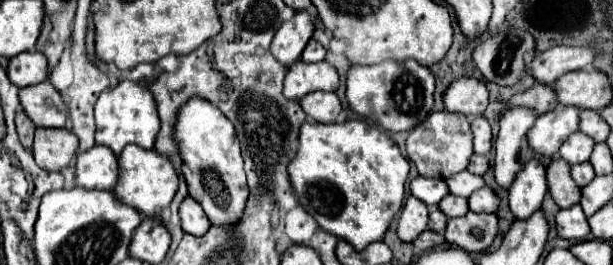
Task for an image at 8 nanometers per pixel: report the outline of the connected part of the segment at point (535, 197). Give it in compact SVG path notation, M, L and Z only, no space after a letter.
M532 157L522 171L516 173L514 183L510 185L510 209L514 217L530 217L530 213L542 207L546 195L546 169Z

